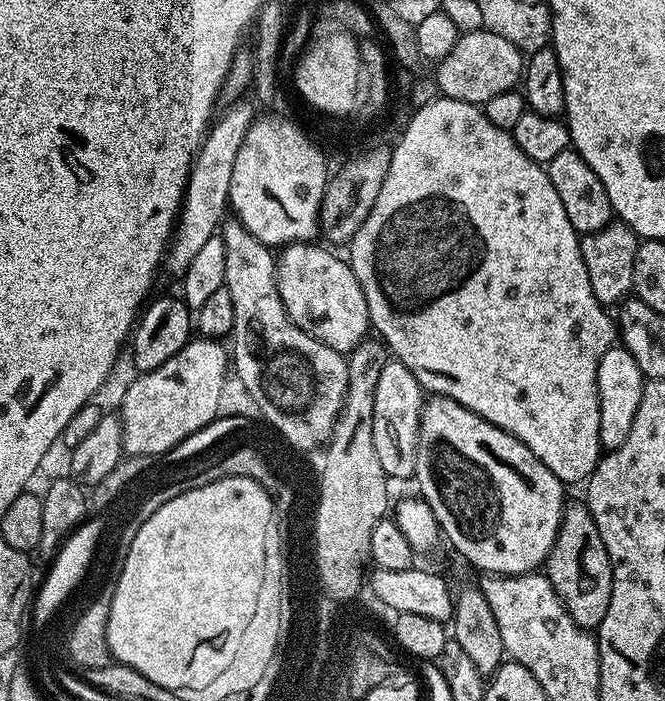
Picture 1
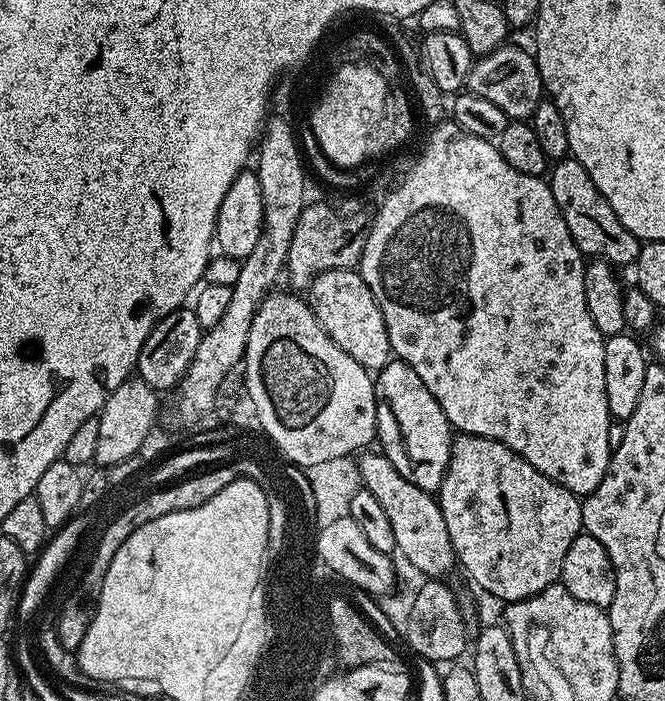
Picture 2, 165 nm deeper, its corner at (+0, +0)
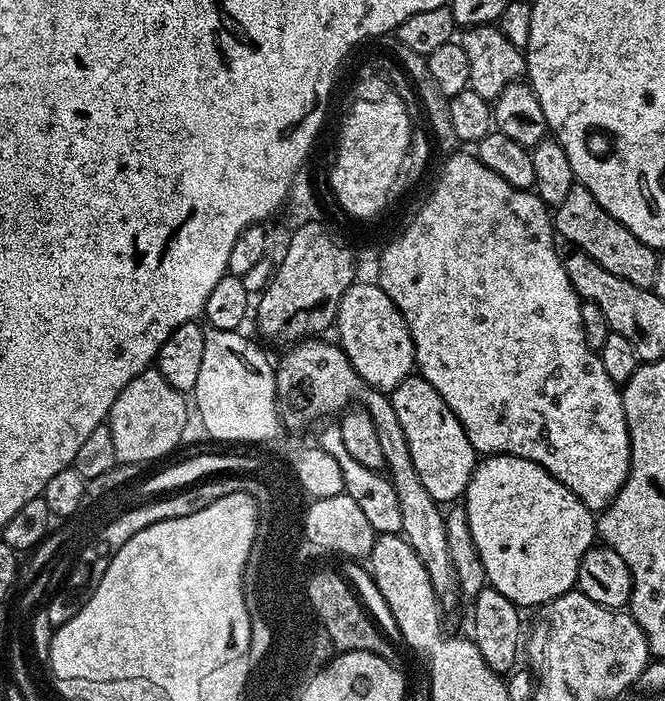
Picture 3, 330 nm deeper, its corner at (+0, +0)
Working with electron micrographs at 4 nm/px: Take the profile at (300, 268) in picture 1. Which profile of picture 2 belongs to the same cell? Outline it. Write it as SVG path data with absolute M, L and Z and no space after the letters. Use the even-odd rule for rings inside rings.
M339 268L318 274L312 285L306 289L306 299L311 304L312 313L318 318L322 330L326 330L326 334L330 334L333 342L346 350L346 354L350 354L354 362L369 370L379 370L393 359L382 310L374 294L370 294L370 286L366 286L359 271Z

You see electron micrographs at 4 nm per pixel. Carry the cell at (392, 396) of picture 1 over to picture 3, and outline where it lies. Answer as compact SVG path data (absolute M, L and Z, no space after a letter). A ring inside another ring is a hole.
M419 374L407 376L390 394L394 414L398 414L398 422L406 434L406 446L410 446L410 458L414 458L414 470L418 470L418 478L422 478L422 486L430 493L437 504L444 506L456 502L468 489L472 472L478 463L478 454L466 438L466 430L462 422L446 406L442 394L430 386Z

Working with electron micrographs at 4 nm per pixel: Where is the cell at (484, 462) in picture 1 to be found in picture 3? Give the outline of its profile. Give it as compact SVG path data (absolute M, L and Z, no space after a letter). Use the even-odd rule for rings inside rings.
M485 455L472 472L468 489L462 497L462 507L466 510L466 518L470 522L470 534L474 537L476 553L478 558L482 558L482 566L486 570L487 583L494 590L498 590L498 594L506 594L506 598L510 598L512 604L517 606L525 606L524 604L543 606L549 604L554 598L558 598L562 594L566 594L576 588L578 566L582 562L582 554L586 554L586 550L594 547L594 541L598 536L596 530L597 517L594 515L593 509L587 508L565 484L559 484L545 468L521 456Z

